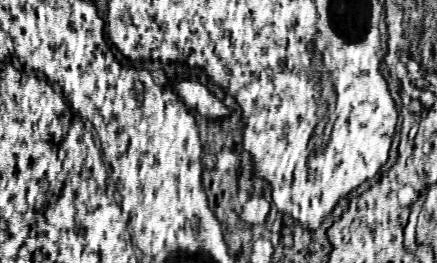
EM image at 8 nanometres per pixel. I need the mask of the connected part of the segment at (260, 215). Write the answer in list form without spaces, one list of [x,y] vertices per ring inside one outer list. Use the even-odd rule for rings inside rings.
[[[256,195],[256,197],[250,197],[248,203],[244,205],[242,221],[246,221],[248,225],[258,225],[258,223],[264,223],[268,213],[270,213],[268,199],[262,195]]]

